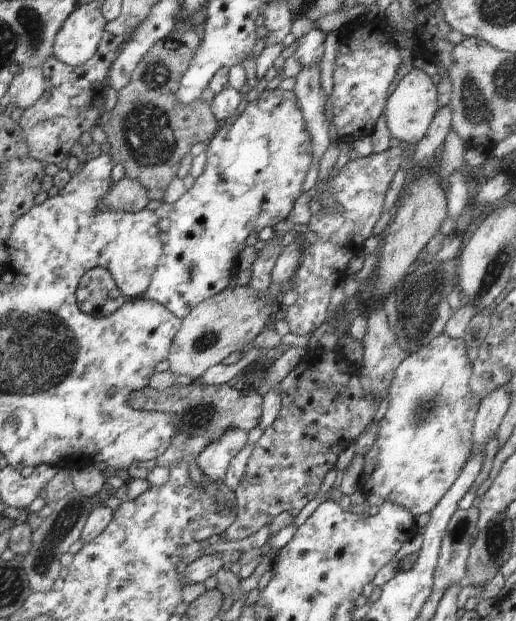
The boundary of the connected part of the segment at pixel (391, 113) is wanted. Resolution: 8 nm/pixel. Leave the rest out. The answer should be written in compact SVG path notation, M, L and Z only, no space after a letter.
M417 63L387 99L384 114L392 137L403 141L403 144L405 142L405 145L415 146L426 135L438 107L437 86L432 69L426 64Z

